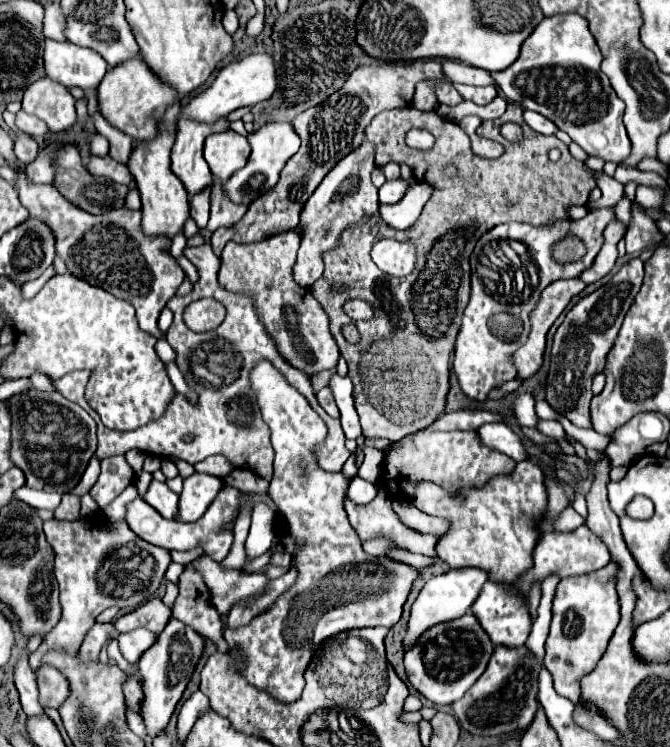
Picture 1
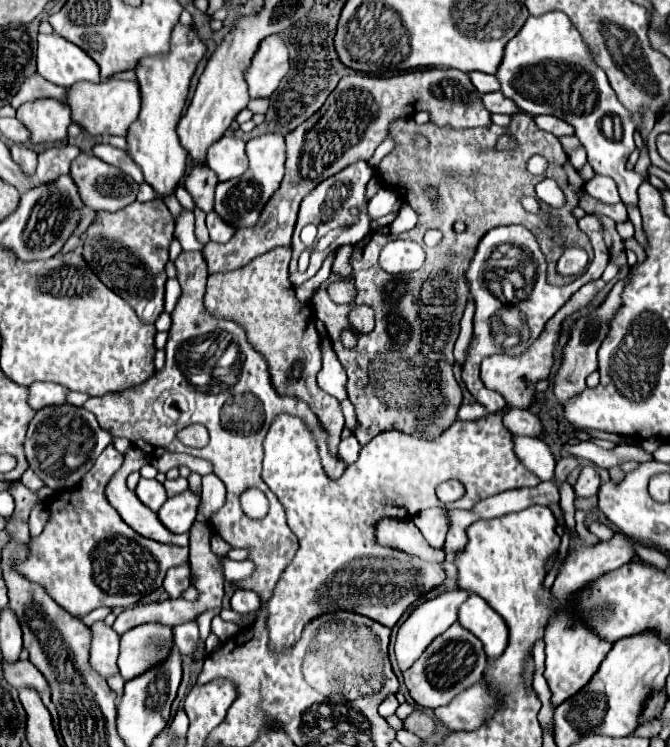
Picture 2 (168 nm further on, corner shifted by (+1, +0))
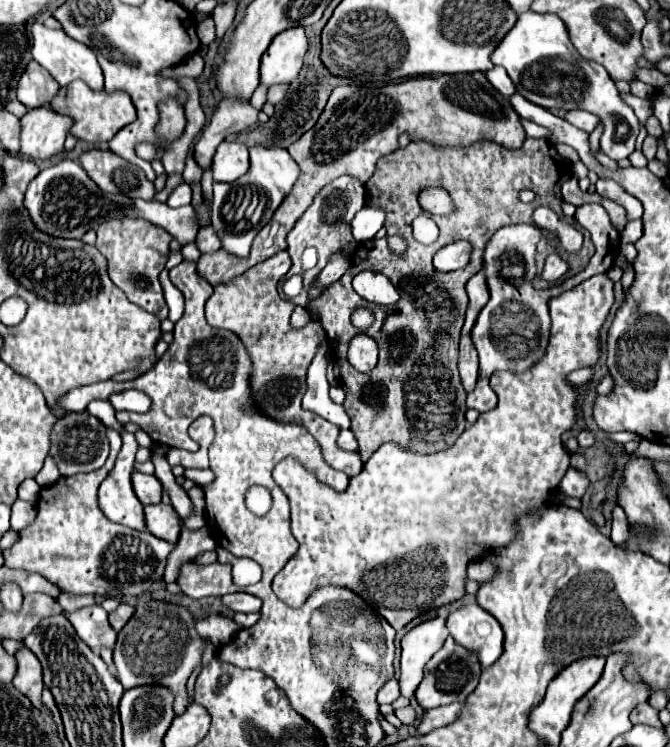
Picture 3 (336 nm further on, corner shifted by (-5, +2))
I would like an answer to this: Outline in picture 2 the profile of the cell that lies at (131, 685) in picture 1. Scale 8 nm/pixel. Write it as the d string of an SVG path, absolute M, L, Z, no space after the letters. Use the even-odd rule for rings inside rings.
M102 620L90 626L92 630L92 644L90 644L90 666L100 672L104 678L118 672L116 658L118 658L118 640L120 636L106 626Z

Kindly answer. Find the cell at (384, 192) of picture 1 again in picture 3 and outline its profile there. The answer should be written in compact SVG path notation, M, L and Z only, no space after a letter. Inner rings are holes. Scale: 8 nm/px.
M366 206L362 208L354 220L352 220L352 236L362 242L362 240L370 240L376 236L376 232L384 226L386 222L386 212L384 208L372 208L372 206Z

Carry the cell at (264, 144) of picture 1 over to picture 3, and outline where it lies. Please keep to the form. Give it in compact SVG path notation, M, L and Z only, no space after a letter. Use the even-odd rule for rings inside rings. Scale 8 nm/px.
M252 146L250 170L242 178L232 184L214 182L212 226L222 238L222 248L236 256L248 256L254 236L268 224L274 210L292 190L298 174L298 164L292 160L288 150L280 146Z

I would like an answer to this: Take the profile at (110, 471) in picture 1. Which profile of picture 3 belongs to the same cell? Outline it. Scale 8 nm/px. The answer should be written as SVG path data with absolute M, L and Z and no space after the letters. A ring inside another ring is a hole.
M108 428L108 438L110 456L100 470L60 478L52 486L42 488L38 516L20 532L20 540L4 550L4 566L38 572L72 596L110 596L112 586L122 586L122 594L140 596L152 588L152 582L164 578L166 560L174 550L174 544L164 542L154 534L114 524L98 506L98 486L114 468L122 446L122 438L116 430Z

